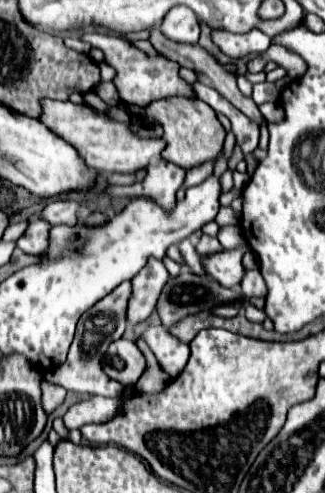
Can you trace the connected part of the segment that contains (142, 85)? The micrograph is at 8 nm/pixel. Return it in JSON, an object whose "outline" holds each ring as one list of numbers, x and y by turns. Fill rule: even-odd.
{"outline":[[84,33,82,39,86,43,90,43,92,47,102,49,104,53,104,61,116,69,116,75,112,79,112,83,116,85,116,91,120,95,120,101,126,105,136,105,136,107,148,107,152,101,158,99,166,99,166,97,174,97,174,95,182,95,182,97,190,97,194,99,196,93,192,93,192,85,186,83,178,71,180,65,176,65,174,61,168,61,168,57,164,55,146,55,144,51,128,45,128,41,124,41,122,37,116,35,102,35,102,33]]}

